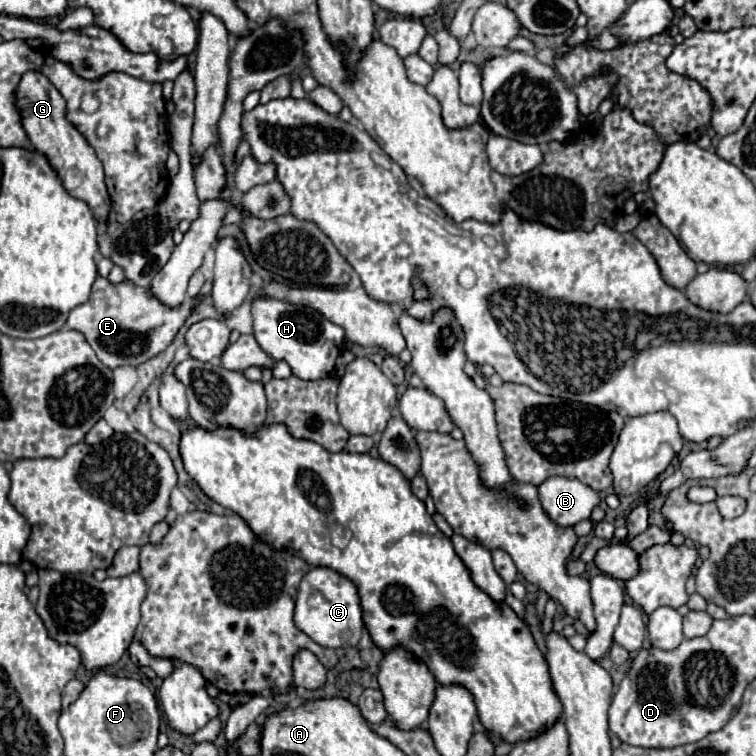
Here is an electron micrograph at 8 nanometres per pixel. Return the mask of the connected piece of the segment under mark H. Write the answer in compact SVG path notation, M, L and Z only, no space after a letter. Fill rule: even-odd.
M258 296L252 300L254 338L274 360L286 360L292 372L302 380L318 380L334 370L334 360L340 356L344 330L332 324L320 312L308 306L296 306L272 296Z

